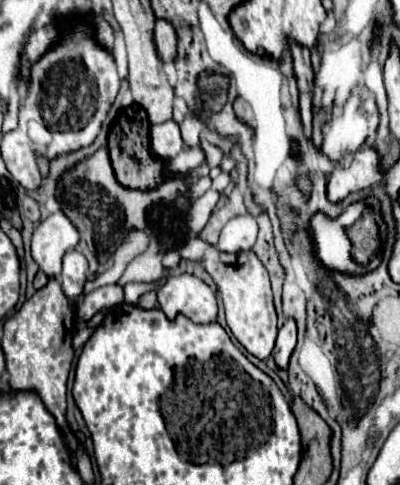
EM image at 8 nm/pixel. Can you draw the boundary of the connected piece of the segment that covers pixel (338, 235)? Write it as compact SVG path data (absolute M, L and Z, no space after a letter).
M351 204L337 218L323 212L317 212L311 218L311 242L315 246L315 258L323 268L347 276L359 276L357 264L351 262L351 242L345 234L345 228L353 222L353 212L359 208L359 204Z

